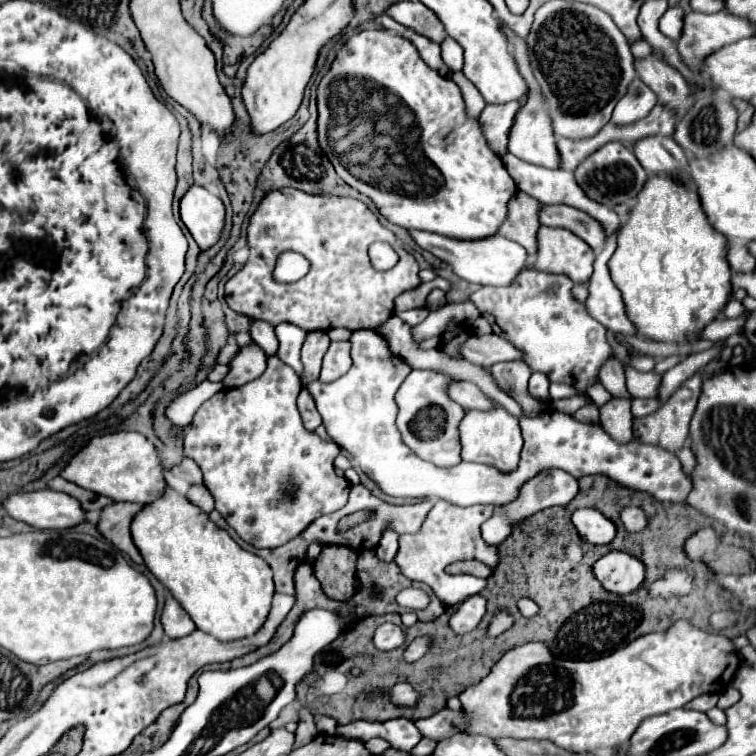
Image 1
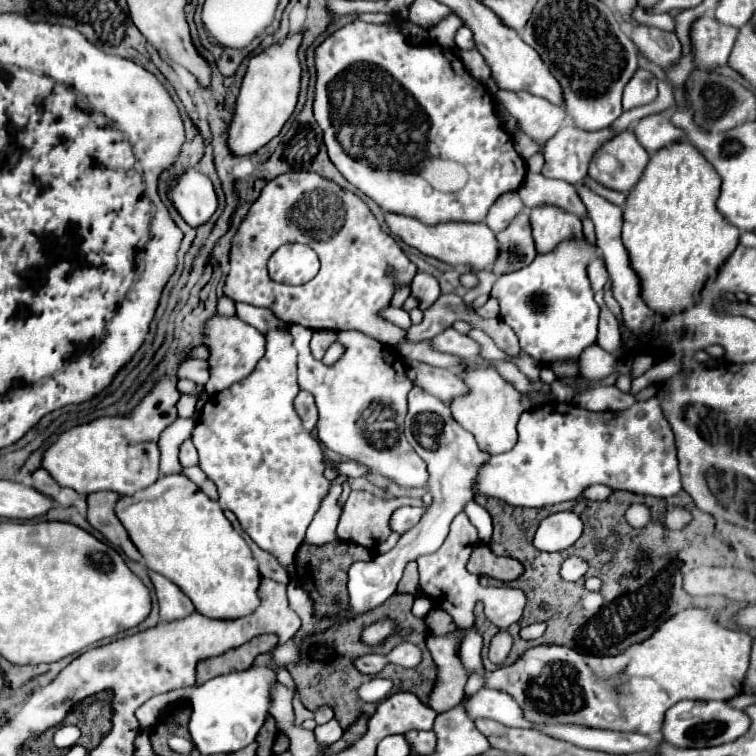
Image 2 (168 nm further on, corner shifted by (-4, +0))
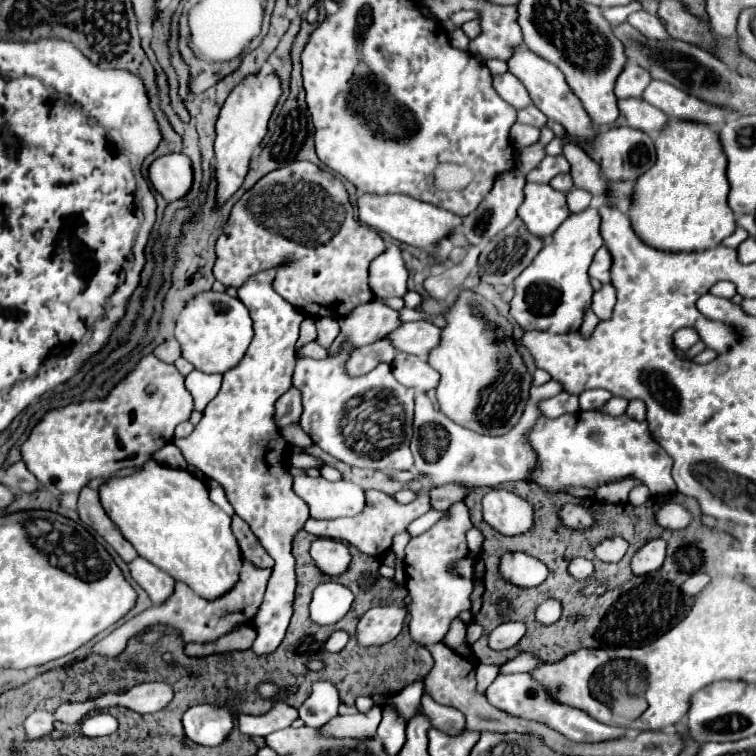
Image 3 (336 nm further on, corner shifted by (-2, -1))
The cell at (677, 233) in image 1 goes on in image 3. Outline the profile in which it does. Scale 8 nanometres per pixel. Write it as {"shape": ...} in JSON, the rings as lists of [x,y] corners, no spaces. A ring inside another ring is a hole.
{"shape":[[[670,120],[656,134],[656,164],[634,184],[628,216],[636,232],[662,250],[706,250],[718,246],[736,228],[728,208],[730,184],[726,178],[726,154],[718,132],[708,124]]]}

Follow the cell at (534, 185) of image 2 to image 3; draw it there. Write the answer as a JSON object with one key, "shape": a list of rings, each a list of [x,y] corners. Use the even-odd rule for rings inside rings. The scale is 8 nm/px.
{"shape":[[[558,174],[558,176],[554,176],[554,178],[550,180],[550,186],[566,194],[566,192],[572,188],[572,178],[570,178],[570,174]]]}

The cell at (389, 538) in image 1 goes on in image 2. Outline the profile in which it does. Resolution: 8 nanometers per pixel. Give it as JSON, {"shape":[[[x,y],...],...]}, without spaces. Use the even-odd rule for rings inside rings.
{"shape":[[[418,507],[396,509],[390,517],[390,529],[398,535],[404,535],[410,527],[414,527],[420,521],[422,515],[424,515],[424,509],[418,509]]]}

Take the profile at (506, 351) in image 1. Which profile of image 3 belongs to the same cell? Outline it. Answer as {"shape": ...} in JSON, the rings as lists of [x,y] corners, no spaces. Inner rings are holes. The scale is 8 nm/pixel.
{"shape":[[[404,322],[396,330],[392,330],[384,340],[392,342],[392,346],[400,352],[416,354],[426,358],[428,350],[440,342],[440,330],[430,322]]]}

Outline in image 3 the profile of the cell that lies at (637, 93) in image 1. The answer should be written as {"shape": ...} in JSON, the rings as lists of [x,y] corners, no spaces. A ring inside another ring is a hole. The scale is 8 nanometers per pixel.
{"shape":[[[626,62],[620,76],[616,78],[614,94],[618,98],[640,98],[644,88],[650,84],[652,76],[648,70],[636,66],[636,62]]]}

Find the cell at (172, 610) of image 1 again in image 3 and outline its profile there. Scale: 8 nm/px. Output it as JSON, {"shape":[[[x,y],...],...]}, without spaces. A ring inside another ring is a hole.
{"shape":[[[138,556],[134,558],[130,564],[130,574],[132,578],[140,584],[140,588],[150,596],[150,600],[156,602],[164,602],[164,598],[168,598],[168,594],[172,594],[172,586],[174,586],[174,578],[170,574],[166,574],[164,570],[160,570],[158,566],[154,566],[152,562],[148,562],[146,558]]]}

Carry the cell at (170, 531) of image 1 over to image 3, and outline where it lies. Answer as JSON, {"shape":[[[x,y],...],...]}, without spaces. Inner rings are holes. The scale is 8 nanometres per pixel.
{"shape":[[[150,458],[138,468],[138,472],[132,472],[130,476],[108,478],[98,492],[100,492],[102,508],[106,510],[110,520],[120,528],[124,538],[132,542],[136,552],[146,560],[150,560],[152,564],[160,566],[174,580],[186,582],[202,598],[218,598],[220,594],[224,594],[224,590],[236,584],[236,578],[240,574],[242,554],[230,530],[230,516],[224,514],[208,498],[206,484],[196,476],[192,476],[188,470],[176,470],[158,464],[154,458]]]}

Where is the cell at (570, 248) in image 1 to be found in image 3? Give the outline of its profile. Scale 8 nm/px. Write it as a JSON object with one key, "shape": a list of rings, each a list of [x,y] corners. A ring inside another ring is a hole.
{"shape":[[[526,182],[524,200],[518,208],[518,216],[526,222],[528,230],[540,238],[552,236],[552,232],[568,218],[566,196],[554,190],[550,184]]]}

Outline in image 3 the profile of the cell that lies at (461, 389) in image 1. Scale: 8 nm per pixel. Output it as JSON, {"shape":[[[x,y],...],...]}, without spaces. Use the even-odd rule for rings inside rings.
{"shape":[[[396,352],[394,360],[390,362],[390,368],[392,368],[394,378],[400,384],[422,390],[422,392],[436,388],[436,382],[440,378],[440,374],[436,374],[436,370],[432,366],[428,366],[426,358],[420,358],[414,354]]]}

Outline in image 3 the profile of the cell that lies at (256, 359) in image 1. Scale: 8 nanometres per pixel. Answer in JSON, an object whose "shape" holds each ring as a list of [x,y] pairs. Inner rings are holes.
{"shape":[[[206,290],[186,302],[176,320],[174,336],[180,342],[182,358],[192,362],[196,370],[206,374],[224,374],[224,370],[230,370],[236,362],[240,362],[254,330],[248,308],[238,298],[232,298],[226,292]]]}

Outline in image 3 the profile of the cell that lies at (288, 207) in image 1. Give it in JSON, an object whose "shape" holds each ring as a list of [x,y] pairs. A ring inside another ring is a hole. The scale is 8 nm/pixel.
{"shape":[[[296,160],[260,178],[232,206],[230,218],[226,220],[222,234],[216,242],[214,276],[224,286],[238,288],[242,286],[244,278],[260,270],[276,268],[274,290],[284,300],[310,316],[318,314],[340,318],[348,314],[348,310],[356,308],[356,304],[364,304],[374,298],[368,286],[368,266],[372,258],[376,258],[384,250],[386,246],[380,234],[354,218],[354,210],[342,182],[308,160]]]}

